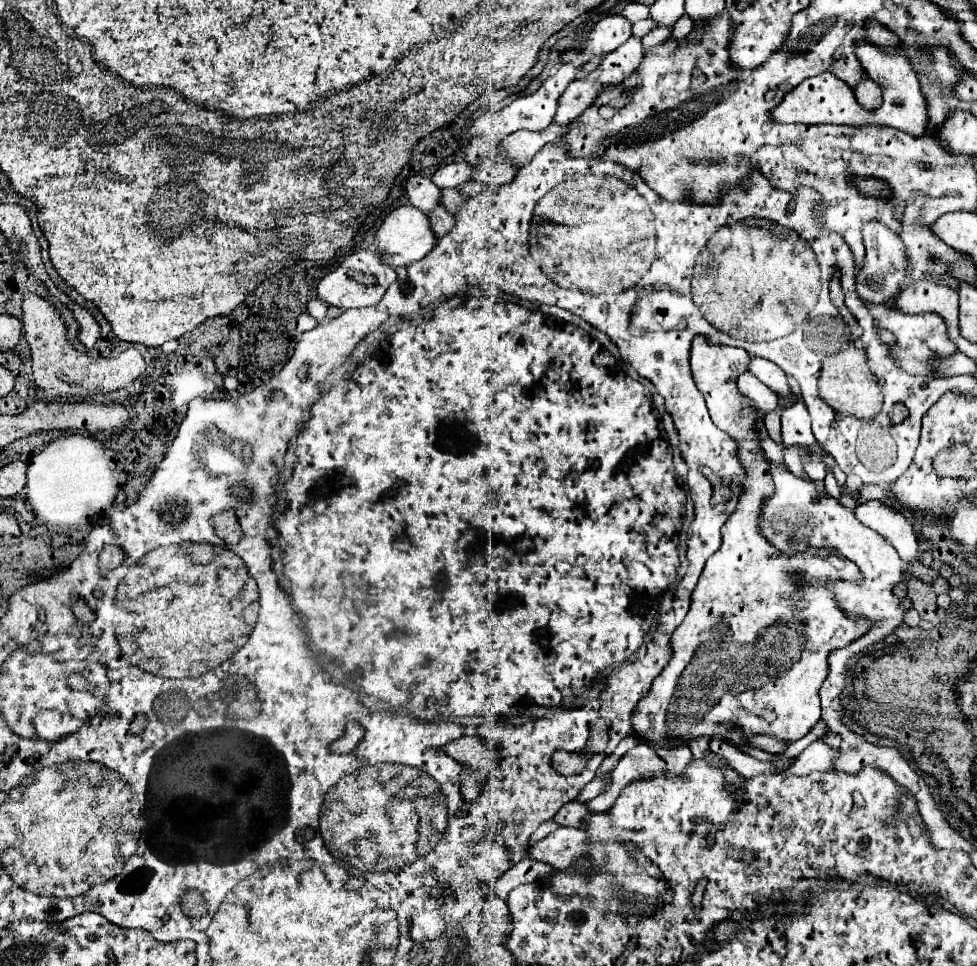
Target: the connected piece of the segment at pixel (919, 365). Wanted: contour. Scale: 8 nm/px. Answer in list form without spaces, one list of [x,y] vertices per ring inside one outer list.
[[[896,297],[888,299],[886,303],[864,303],[866,307],[874,307],[874,327],[876,331],[890,331],[896,337],[894,345],[888,345],[888,355],[892,361],[906,373],[910,375],[922,375],[922,377],[940,377],[932,359],[936,357],[934,349],[942,349],[942,357],[952,357],[958,353],[958,347],[950,341],[948,337],[948,327],[946,321],[938,313],[918,313],[918,315],[906,315],[898,311],[896,307]]]

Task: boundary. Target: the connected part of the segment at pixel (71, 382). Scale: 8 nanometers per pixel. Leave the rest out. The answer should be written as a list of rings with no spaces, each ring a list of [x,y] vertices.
[[[26,293],[22,299],[22,323],[24,323],[24,337],[32,351],[32,368],[34,379],[38,387],[44,389],[50,397],[56,395],[78,395],[78,397],[92,397],[92,395],[106,395],[108,391],[122,389],[128,381],[134,381],[144,369],[146,363],[138,349],[130,347],[118,357],[92,357],[90,353],[80,353],[68,341],[66,333],[68,327],[60,317],[58,309],[50,305],[38,293]]]

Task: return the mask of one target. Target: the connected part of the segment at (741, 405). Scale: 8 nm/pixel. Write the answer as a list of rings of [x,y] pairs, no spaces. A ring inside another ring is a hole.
[[[696,337],[690,349],[690,367],[694,381],[700,393],[706,399],[712,423],[724,431],[738,445],[738,459],[744,467],[744,485],[746,491],[740,495],[736,511],[722,527],[722,545],[720,549],[706,561],[706,567],[700,575],[700,581],[692,593],[692,605],[684,619],[684,623],[672,635],[672,659],[664,667],[664,671],[654,679],[652,689],[644,699],[640,699],[632,725],[634,733],[642,735],[650,741],[662,739],[682,739],[682,743],[708,735],[722,737],[730,741],[726,735],[716,731],[716,723],[734,723],[744,729],[744,743],[748,743],[752,733],[764,733],[778,737],[782,741],[798,741],[804,737],[812,725],[820,719],[820,687],[828,677],[828,657],[832,651],[840,647],[848,647],[852,641],[864,637],[870,629],[870,623],[864,617],[848,615],[838,607],[836,595],[830,589],[830,583],[848,581],[854,585],[862,583],[862,573],[850,559],[844,559],[832,551],[816,551],[816,555],[796,553],[782,555],[762,533],[760,533],[760,513],[764,501],[774,493],[772,473],[768,467],[768,457],[762,449],[760,431],[758,431],[758,409],[752,399],[738,391],[736,379],[740,373],[748,369],[750,355],[744,349],[714,345],[706,337]],[[796,579],[804,579],[810,585],[802,589],[796,585]],[[652,717],[668,717],[668,723],[652,725]]]

